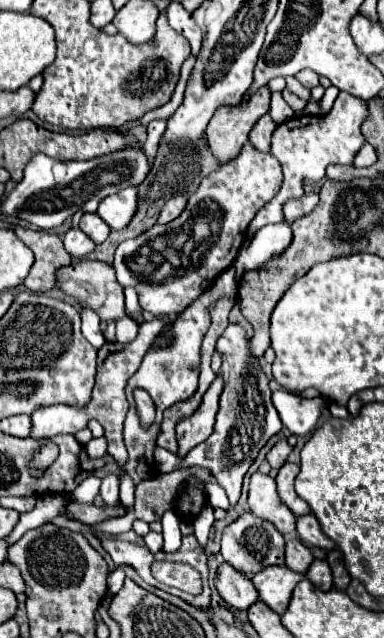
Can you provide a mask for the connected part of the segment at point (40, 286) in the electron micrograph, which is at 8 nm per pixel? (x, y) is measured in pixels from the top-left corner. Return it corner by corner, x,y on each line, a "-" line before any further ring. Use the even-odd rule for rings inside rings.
16,227
16,236
26,243
34,253
34,265
28,277
24,279
26,289
30,291
50,291
56,285
56,271
72,263
72,257
64,249
64,243
58,235
36,233
31,229

